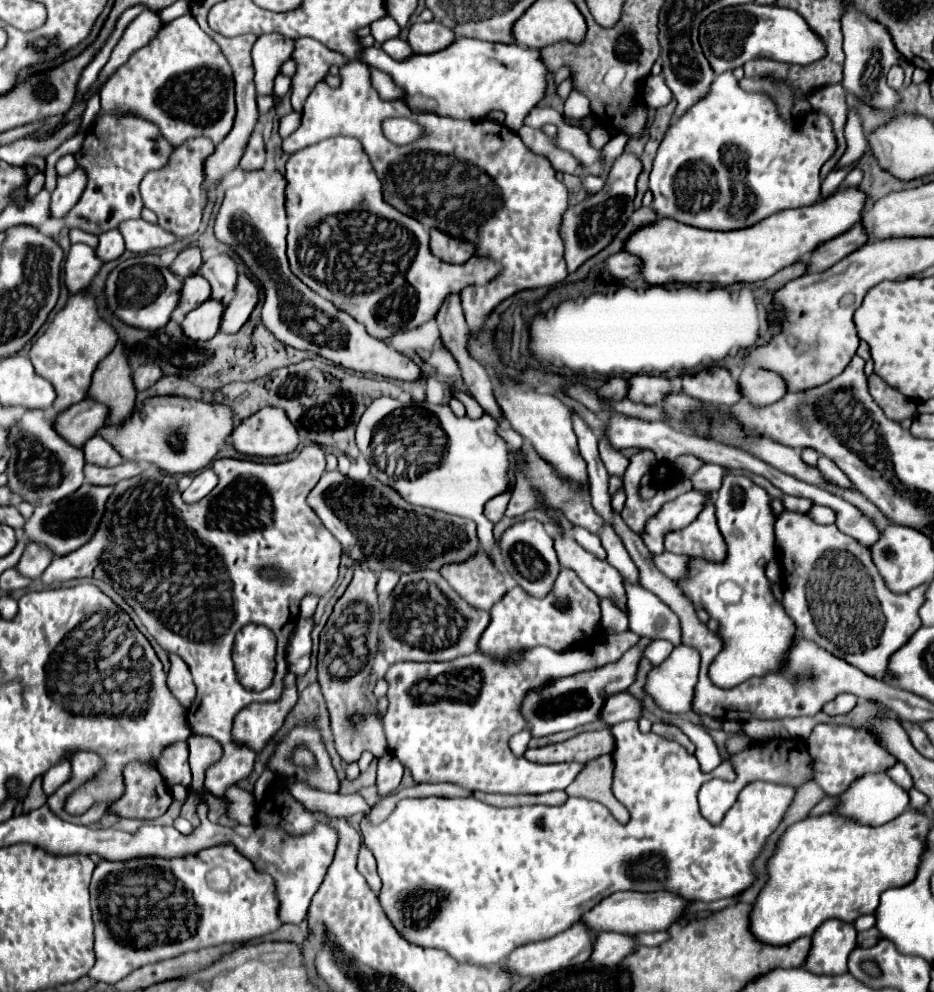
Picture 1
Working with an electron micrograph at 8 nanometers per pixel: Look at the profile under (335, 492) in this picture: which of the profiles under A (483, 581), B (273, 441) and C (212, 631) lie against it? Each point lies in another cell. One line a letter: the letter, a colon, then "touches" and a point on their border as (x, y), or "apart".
A: touches (459, 562)
B: apart
C: touches (319, 517)

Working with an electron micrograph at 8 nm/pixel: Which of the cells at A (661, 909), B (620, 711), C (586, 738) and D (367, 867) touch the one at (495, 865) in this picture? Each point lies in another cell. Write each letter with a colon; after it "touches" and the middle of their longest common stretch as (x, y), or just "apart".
A: touches (637, 891)
B: touches (624, 721)
C: touches (612, 739)
D: touches (376, 865)

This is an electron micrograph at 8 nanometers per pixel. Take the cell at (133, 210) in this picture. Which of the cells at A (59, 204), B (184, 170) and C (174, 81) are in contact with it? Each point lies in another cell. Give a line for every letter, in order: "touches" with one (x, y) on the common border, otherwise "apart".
A: touches (83, 190)
B: touches (147, 172)
C: touches (139, 118)

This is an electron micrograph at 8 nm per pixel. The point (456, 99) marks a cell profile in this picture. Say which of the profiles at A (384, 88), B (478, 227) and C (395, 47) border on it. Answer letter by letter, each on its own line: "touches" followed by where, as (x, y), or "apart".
A: touches (391, 79)
B: touches (416, 111)
C: touches (393, 57)

